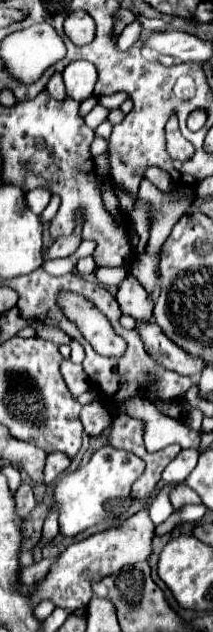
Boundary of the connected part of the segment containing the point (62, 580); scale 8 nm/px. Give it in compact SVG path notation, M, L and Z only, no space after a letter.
M140 510L136 514L128 514L116 525L114 528L92 534L90 538L74 542L72 546L68 546L58 556L58 562L52 566L46 580L42 584L38 584L40 590L32 594L34 604L48 598L48 600L54 600L56 606L66 608L66 610L86 608L90 598L94 596L94 592L92 592L94 582L118 572L120 568L147 560L150 552L152 552L152 538L154 538L154 524L150 522L148 512Z

